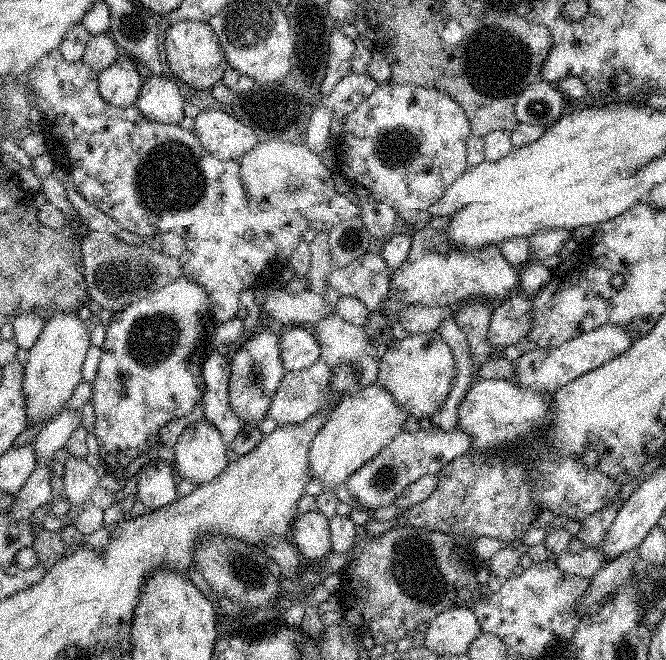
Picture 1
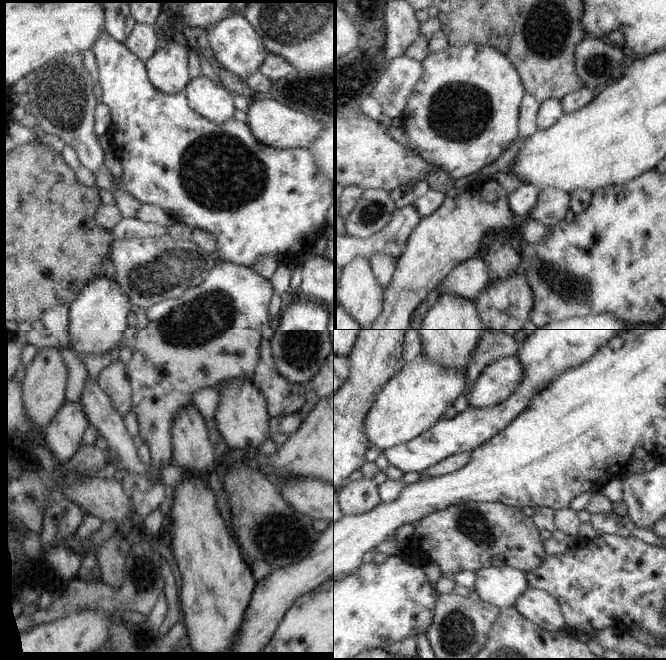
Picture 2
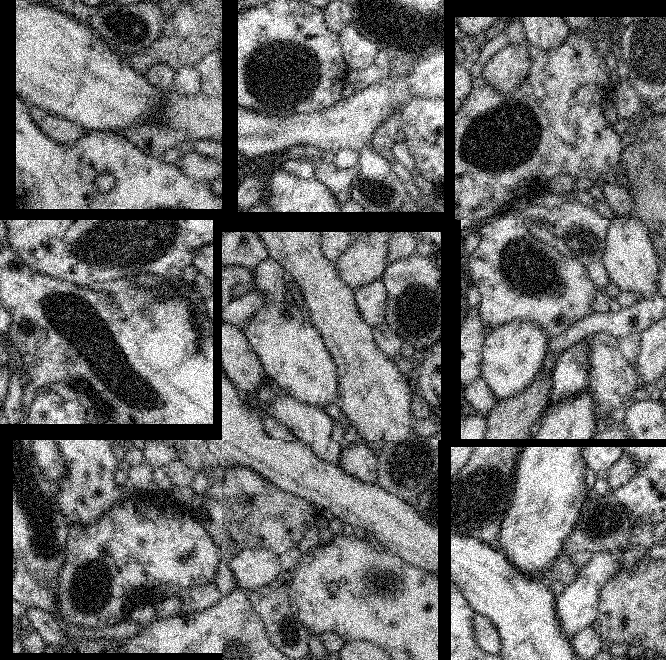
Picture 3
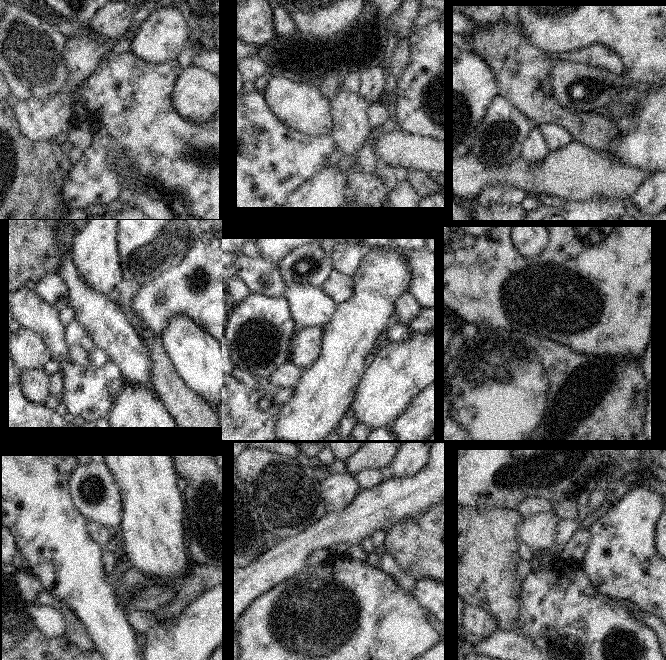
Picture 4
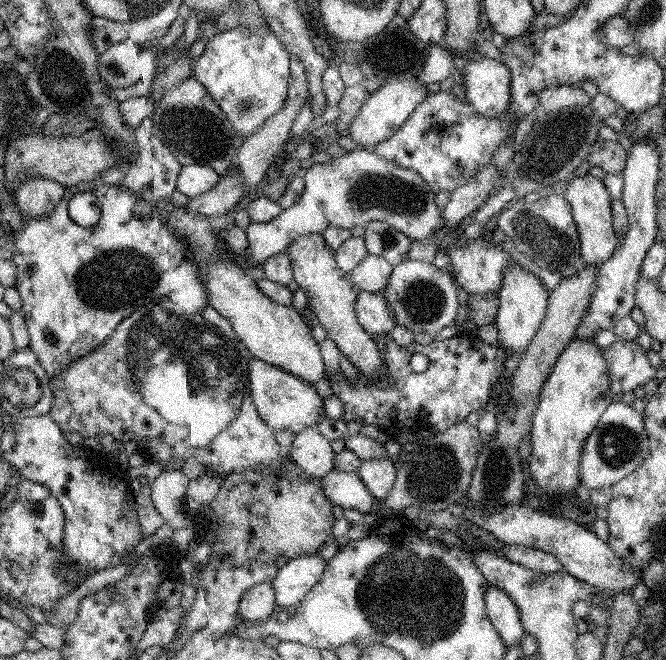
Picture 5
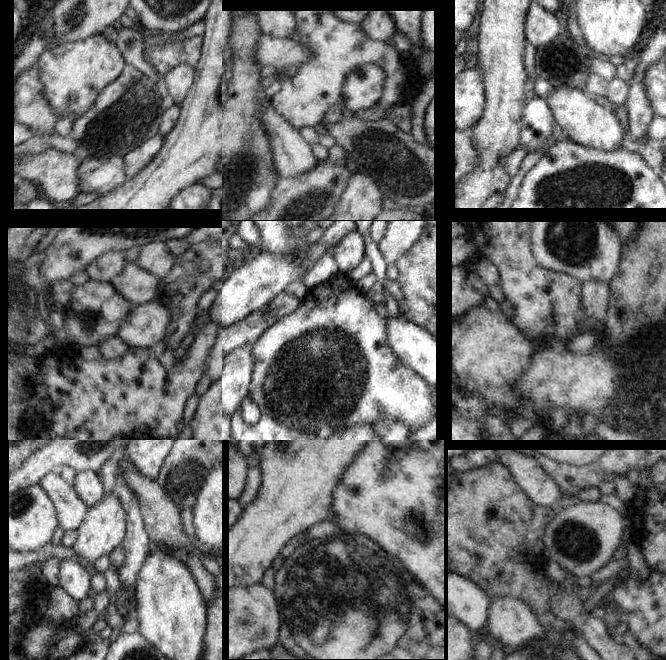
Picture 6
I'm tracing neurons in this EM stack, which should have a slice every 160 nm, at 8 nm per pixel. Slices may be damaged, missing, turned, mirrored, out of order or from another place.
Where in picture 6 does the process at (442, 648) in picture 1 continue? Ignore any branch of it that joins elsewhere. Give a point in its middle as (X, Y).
(418, 347)

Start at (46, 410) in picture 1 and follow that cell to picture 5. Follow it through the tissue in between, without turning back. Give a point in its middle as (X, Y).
(588, 201)

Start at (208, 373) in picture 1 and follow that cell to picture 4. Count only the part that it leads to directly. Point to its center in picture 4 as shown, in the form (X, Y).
(237, 421)

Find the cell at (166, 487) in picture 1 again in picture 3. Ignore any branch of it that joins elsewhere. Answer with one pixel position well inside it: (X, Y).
(568, 378)

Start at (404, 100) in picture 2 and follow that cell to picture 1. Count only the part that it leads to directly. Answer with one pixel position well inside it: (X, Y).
(348, 95)

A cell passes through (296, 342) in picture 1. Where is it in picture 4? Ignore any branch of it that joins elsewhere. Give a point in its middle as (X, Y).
(308, 345)

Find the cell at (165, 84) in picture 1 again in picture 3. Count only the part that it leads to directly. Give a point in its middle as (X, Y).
(506, 68)

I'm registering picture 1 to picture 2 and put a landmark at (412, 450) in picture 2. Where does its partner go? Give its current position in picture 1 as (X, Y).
(374, 471)

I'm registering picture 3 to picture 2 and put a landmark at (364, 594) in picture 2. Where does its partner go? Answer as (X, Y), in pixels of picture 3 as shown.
(367, 581)

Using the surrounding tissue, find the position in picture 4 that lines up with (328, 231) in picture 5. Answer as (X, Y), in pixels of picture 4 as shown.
(354, 262)

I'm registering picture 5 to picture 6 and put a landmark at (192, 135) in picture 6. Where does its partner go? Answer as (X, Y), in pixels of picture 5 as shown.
(110, 129)

